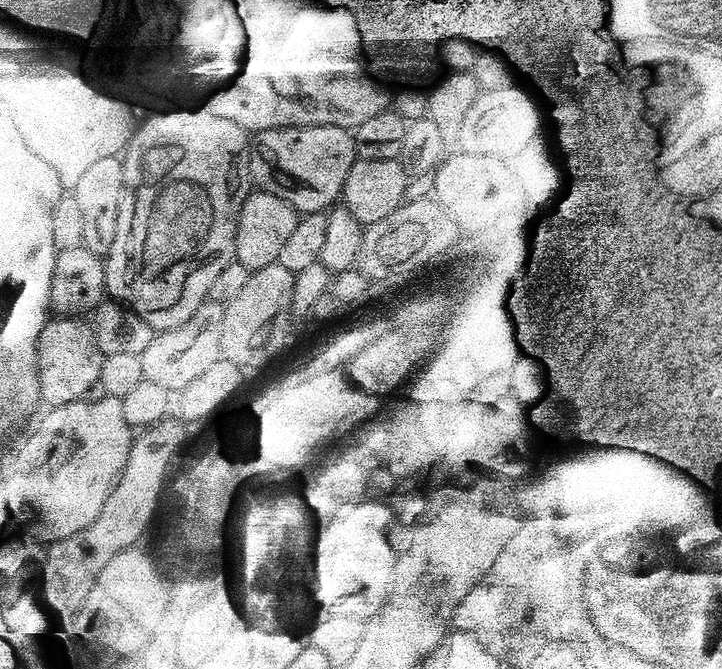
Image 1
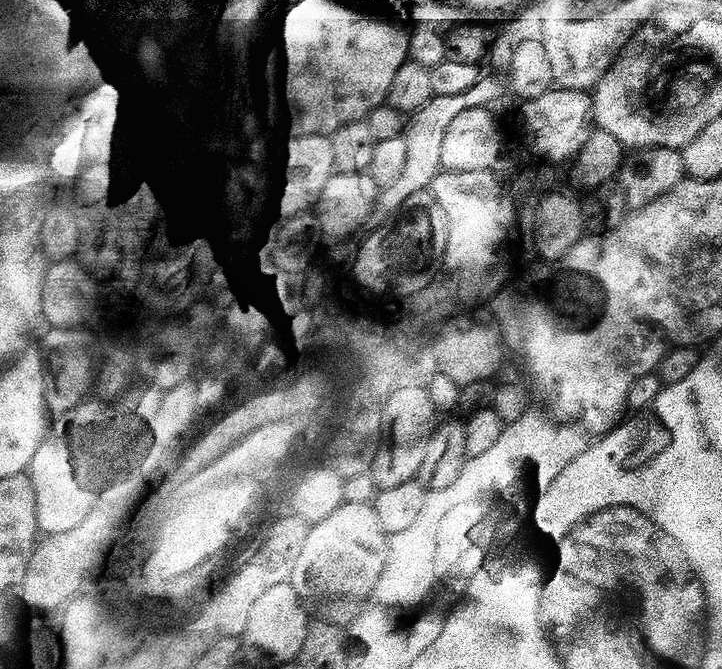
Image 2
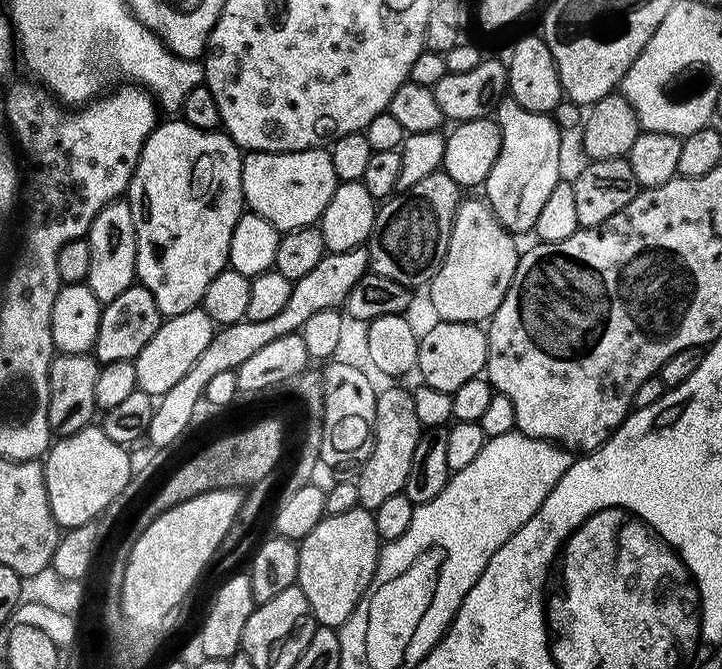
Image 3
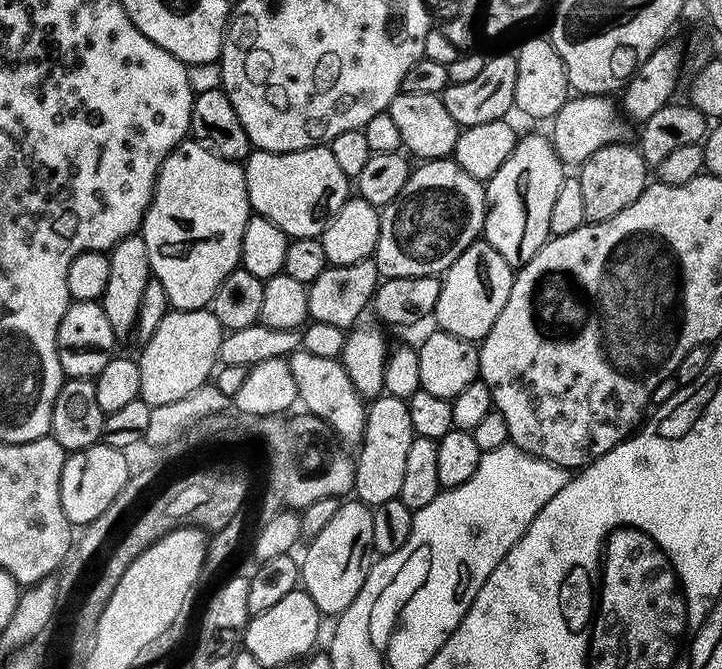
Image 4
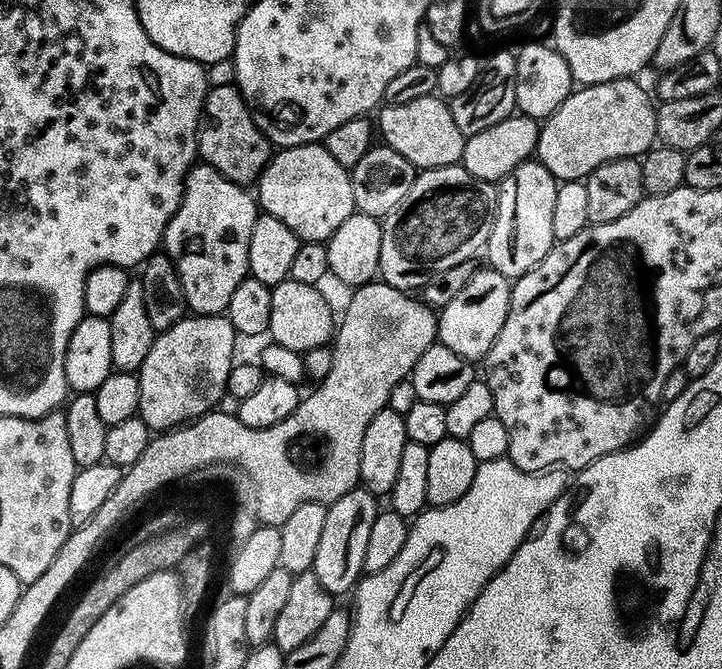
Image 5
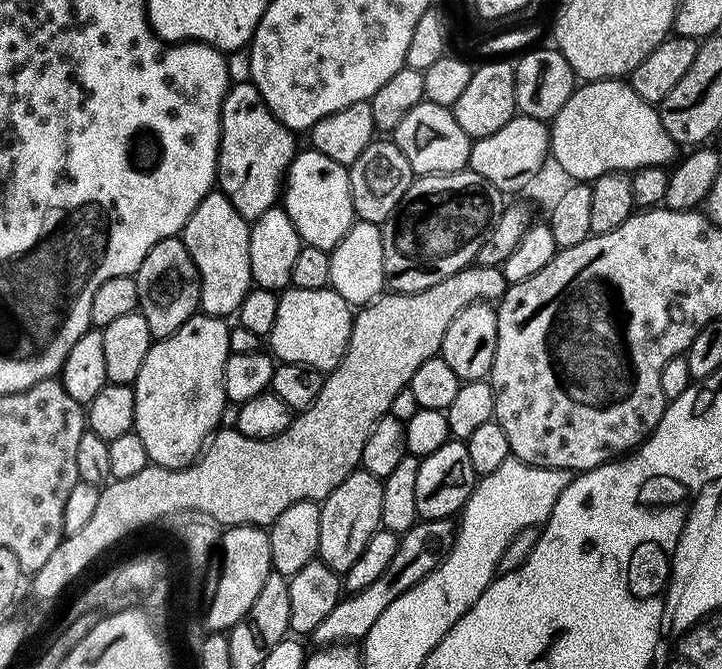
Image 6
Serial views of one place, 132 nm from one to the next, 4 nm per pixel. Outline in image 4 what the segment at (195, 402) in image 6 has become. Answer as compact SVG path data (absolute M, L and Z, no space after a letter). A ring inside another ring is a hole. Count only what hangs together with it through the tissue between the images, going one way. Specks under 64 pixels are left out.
M208 308L181 312L170 310L166 313L154 334L143 341L144 353L138 356L142 370L140 399L151 407L158 407L186 398L192 391L209 383L210 377L217 371L219 348L225 335L218 318Z

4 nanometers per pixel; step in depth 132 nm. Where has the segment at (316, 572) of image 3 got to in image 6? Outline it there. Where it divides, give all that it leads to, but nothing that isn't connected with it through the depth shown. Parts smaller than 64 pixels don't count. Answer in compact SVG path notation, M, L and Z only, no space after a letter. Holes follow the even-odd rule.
M361 466L351 472L320 504L322 534L318 556L335 572L348 572L350 566L354 566L358 554L362 554L366 542L370 542L376 529L381 527L383 489L383 479Z

